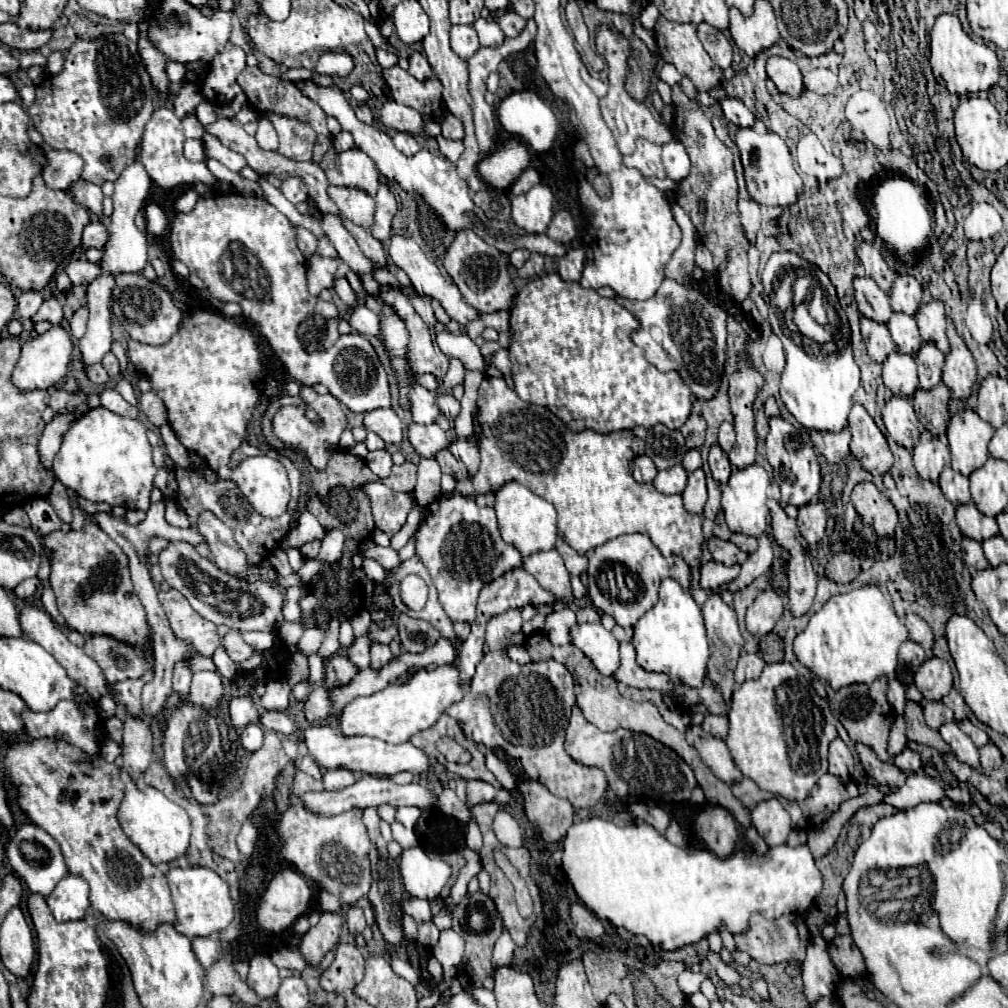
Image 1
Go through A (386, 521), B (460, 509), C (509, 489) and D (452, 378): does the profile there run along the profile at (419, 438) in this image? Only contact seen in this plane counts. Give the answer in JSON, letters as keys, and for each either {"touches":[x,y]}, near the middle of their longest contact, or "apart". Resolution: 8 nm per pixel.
{"A":"apart","B":"apart","C":"apart","D":"apart"}

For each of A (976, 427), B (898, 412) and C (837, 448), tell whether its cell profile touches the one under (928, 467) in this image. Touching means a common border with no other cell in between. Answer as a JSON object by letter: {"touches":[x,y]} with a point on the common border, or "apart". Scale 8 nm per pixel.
{"A":{"touches":[948,448]},"B":{"touches":[916,440]},"C":"apart"}

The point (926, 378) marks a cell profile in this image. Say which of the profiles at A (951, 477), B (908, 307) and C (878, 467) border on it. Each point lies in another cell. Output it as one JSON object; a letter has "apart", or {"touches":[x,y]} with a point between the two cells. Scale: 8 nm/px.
{"A":"apart","B":"apart","C":"apart"}

